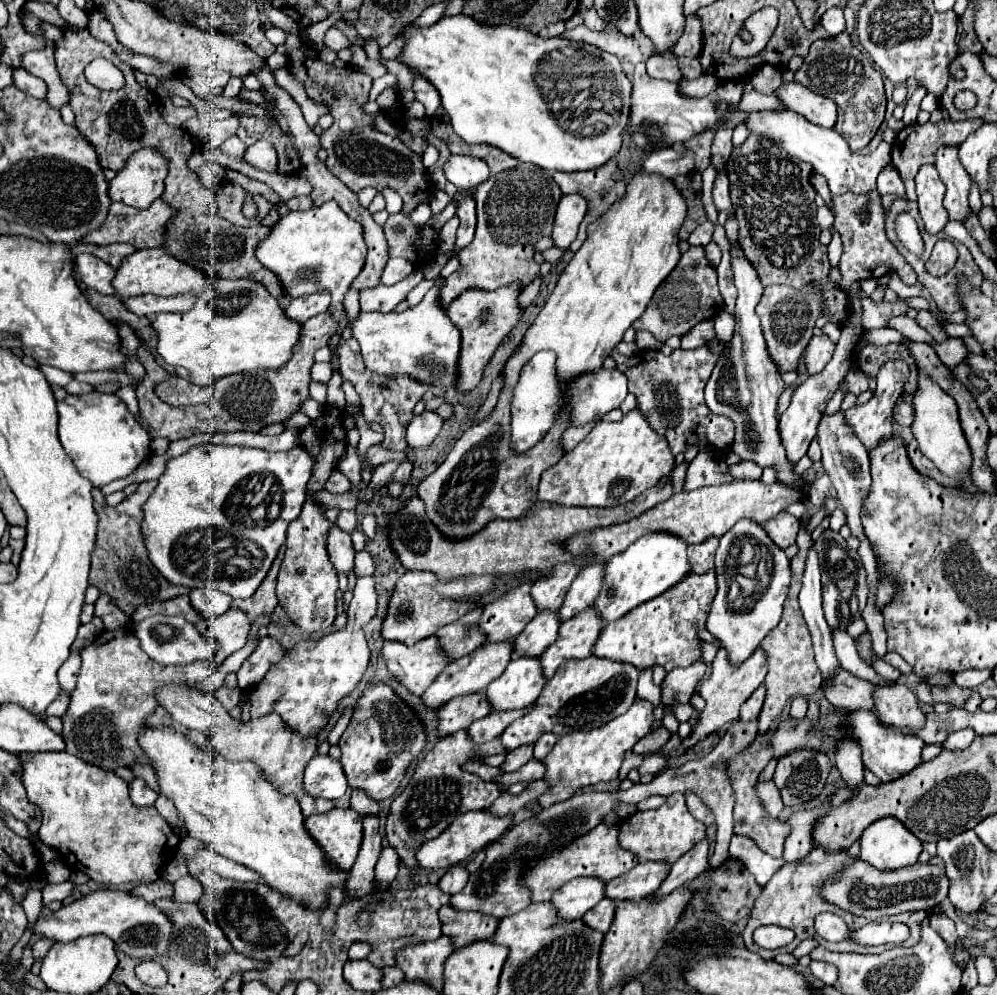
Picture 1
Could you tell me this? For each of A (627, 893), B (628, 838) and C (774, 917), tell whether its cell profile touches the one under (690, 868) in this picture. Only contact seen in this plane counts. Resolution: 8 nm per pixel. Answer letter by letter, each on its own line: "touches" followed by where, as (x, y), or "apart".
A: touches (665, 877)
B: touches (689, 849)
C: apart

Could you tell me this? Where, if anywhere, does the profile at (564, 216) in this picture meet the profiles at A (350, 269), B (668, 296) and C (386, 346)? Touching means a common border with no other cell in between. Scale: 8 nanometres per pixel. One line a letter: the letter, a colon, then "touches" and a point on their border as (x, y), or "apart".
A: apart
B: apart
C: apart

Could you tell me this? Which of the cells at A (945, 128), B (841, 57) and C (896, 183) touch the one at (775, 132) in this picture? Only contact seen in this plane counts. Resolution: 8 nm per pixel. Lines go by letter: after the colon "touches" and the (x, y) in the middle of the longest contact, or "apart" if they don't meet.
A: touches (890, 154)
B: touches (845, 140)
C: touches (878, 174)

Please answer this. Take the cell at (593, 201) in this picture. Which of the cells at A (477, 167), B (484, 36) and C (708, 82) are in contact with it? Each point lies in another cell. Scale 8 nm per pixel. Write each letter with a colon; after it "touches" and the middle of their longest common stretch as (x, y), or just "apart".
A: apart
B: touches (583, 170)
C: apart

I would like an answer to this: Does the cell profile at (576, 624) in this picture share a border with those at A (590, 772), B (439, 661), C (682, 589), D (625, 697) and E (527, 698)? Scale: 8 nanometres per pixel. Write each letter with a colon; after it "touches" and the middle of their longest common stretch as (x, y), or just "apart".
A: apart
B: apart
C: touches (597, 639)
D: touches (569, 659)
E: touches (542, 668)

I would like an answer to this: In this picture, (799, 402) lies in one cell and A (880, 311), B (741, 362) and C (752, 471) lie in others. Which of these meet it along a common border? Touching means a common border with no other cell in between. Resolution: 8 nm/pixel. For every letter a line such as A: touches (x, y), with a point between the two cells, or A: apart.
A: touches (862, 312)
B: touches (782, 443)
C: apart

